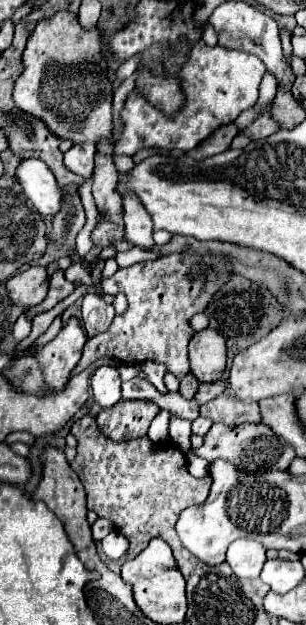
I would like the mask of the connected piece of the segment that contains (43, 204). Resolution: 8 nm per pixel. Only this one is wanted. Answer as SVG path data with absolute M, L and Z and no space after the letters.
M25 159L17 169L17 181L39 215L53 217L61 211L61 187L43 161Z

